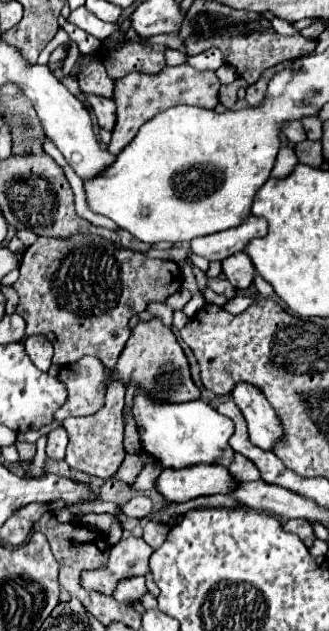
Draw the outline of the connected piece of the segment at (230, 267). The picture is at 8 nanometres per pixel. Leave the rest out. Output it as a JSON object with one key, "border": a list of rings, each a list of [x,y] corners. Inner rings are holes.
{"border":[[[234,253],[222,261],[222,271],[226,279],[238,287],[246,289],[254,279],[254,265],[246,253]]]}

